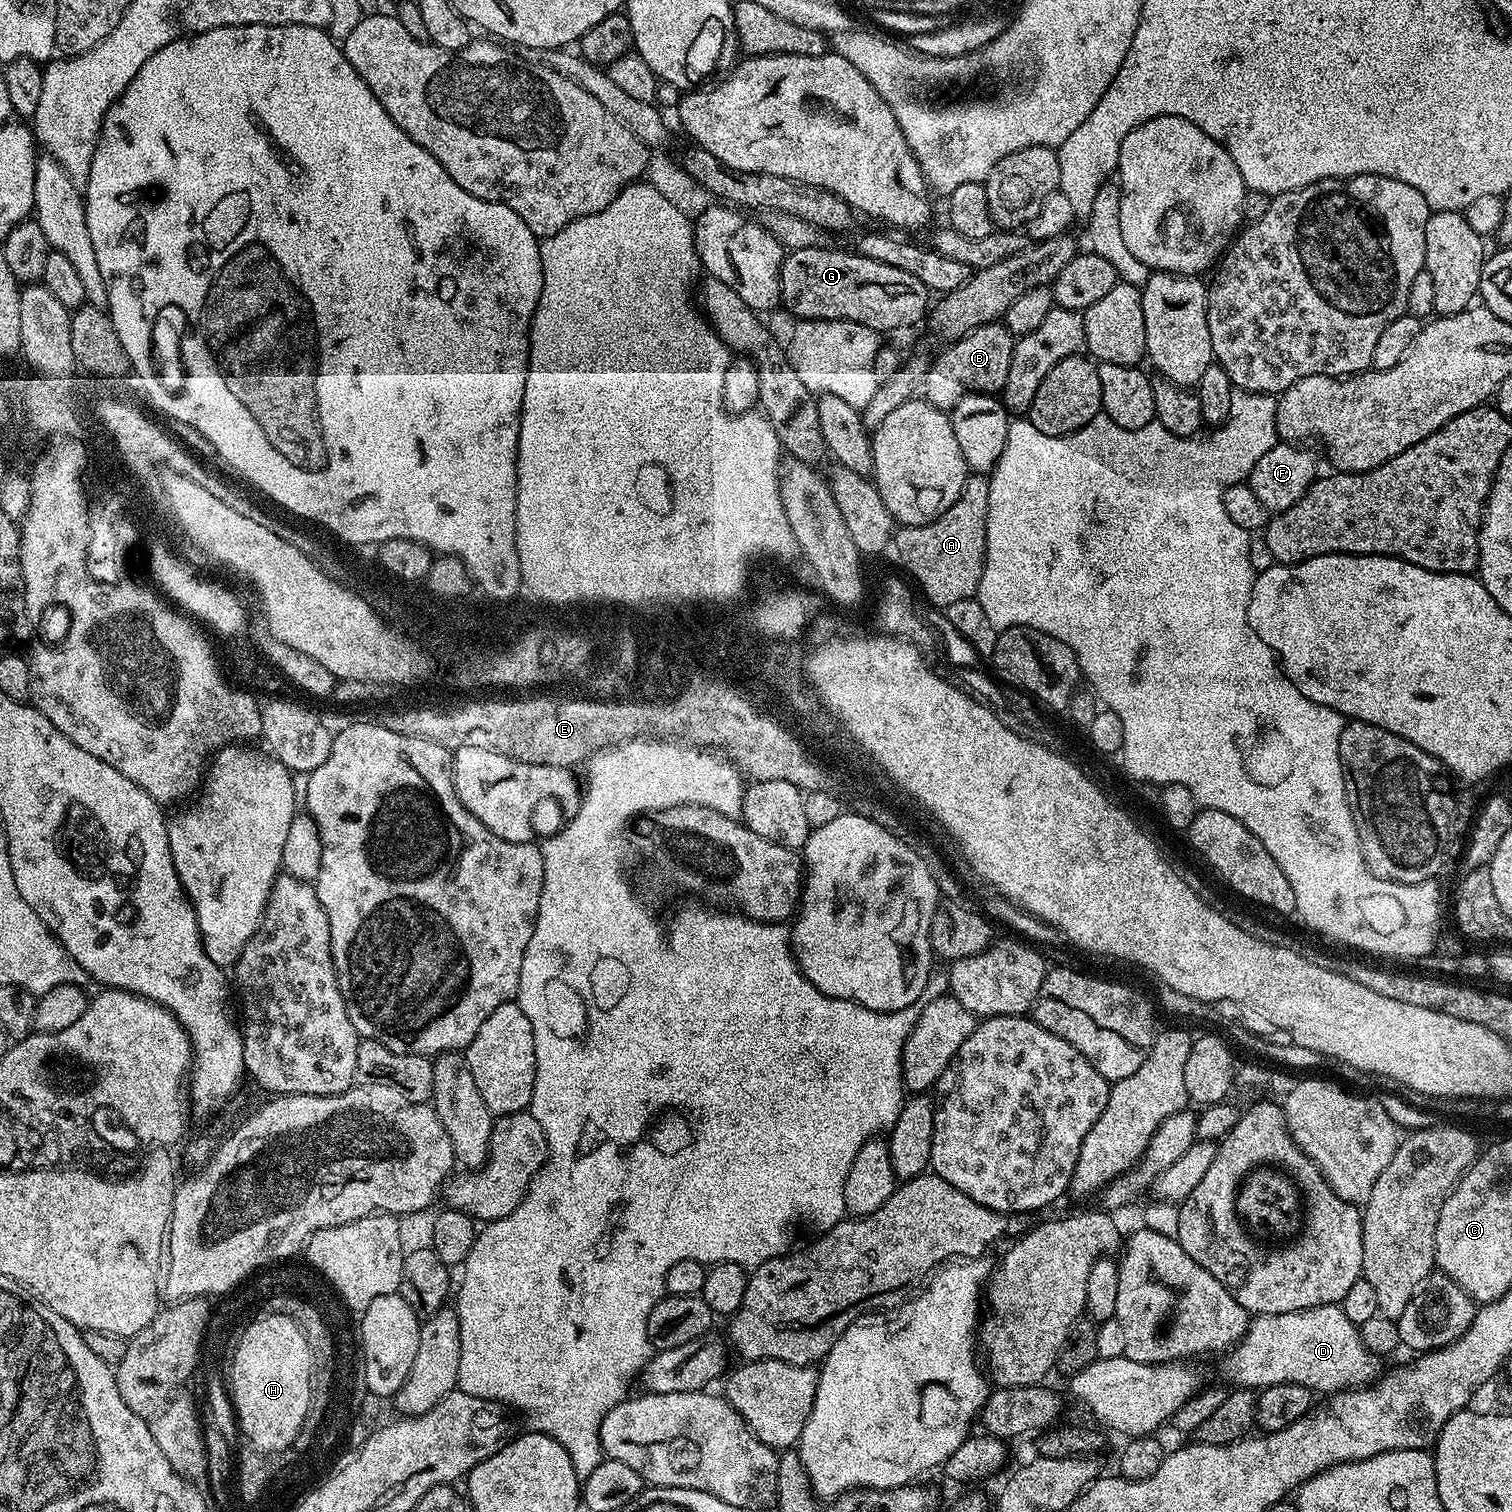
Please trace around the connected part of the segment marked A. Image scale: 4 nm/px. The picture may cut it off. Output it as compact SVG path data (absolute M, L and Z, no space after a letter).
M984 474L969 475L966 486L962 490L962 494L958 498L958 502L954 502L954 506L950 506L950 510L946 510L946 514L942 514L934 522L923 524L922 526L914 526L913 528L907 526L900 526L894 532L894 548L900 551L900 560L908 567L908 572L914 579L920 583L920 588L924 591L924 596L932 604L937 604L940 610L947 609L950 602L962 602L963 600L973 599L976 595L976 588L979 586L980 581L984 578L984 559L986 558L986 514L990 506L990 486L988 485L989 477Z

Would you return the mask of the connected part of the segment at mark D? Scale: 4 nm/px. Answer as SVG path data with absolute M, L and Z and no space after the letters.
M1323 1304L1301 1312L1287 1312L1273 1316L1256 1316L1249 1323L1248 1332L1227 1357L1224 1376L1236 1388L1263 1390L1275 1384L1306 1386L1313 1394L1347 1392L1349 1388L1363 1388L1381 1375L1381 1357L1372 1352L1360 1339L1359 1327L1346 1318L1339 1304Z

